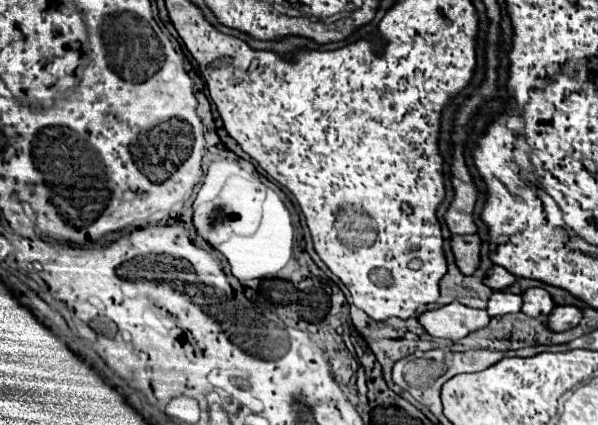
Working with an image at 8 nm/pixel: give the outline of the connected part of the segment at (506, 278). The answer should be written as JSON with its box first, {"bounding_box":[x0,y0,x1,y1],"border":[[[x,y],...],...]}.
{"bounding_box":[486,265,516,291],"border":[[[494,265],[488,279],[486,279],[486,285],[492,287],[494,291],[502,291],[502,289],[510,287],[512,283],[516,283],[516,277],[508,269],[502,269],[500,265]]]}

